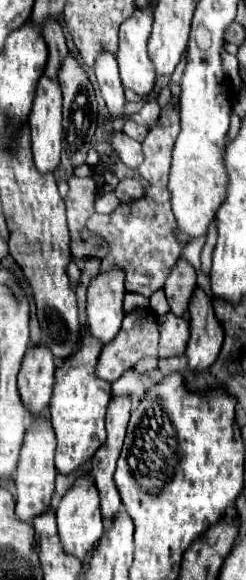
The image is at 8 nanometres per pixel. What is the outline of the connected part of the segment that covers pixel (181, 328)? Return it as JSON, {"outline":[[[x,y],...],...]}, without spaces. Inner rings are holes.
{"outline":[[[168,313],[160,319],[160,359],[180,357],[186,351],[186,343],[190,339],[188,321],[176,319],[176,315]]]}

